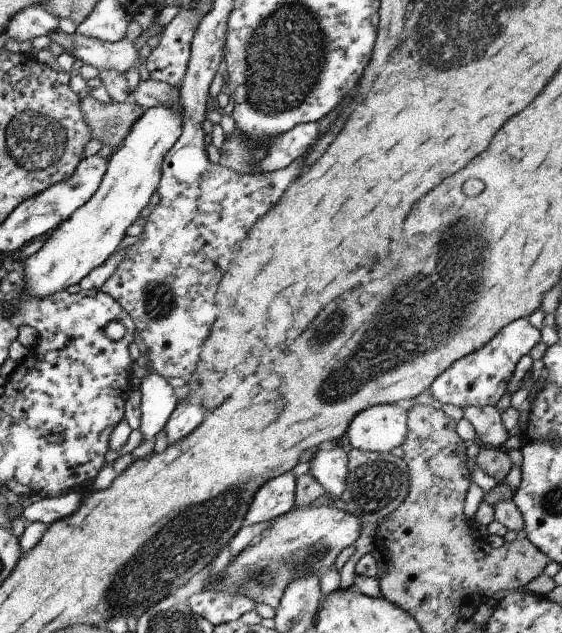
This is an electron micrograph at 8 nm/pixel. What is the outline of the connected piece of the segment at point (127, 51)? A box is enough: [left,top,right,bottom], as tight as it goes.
[49,30,144,73]

